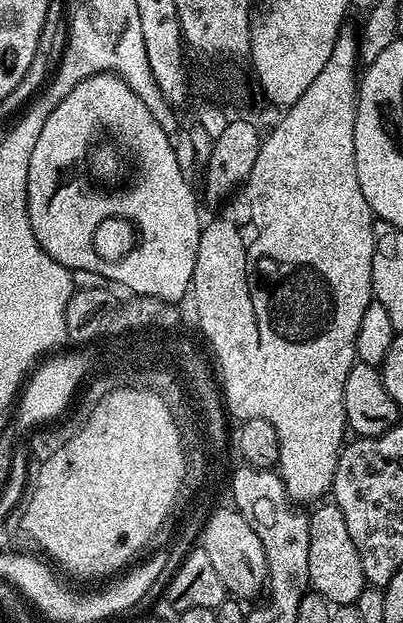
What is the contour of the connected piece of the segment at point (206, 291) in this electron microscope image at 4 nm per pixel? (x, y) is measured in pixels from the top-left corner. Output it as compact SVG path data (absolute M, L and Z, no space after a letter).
M342 28L341 34L335 39L335 47L331 47L331 55L323 71L315 78L311 87L299 95L294 105L288 106L281 117L281 122L268 134L264 134L259 147L258 159L251 168L251 173L241 185L239 191L233 193L231 199L224 202L225 210L206 224L199 239L199 255L195 259L191 297L197 300L197 321L201 324L201 333L209 340L213 348L212 360L219 374L220 392L223 394L224 408L230 414L237 416L238 422L247 419L267 419L275 427L275 435L279 435L279 459L277 465L285 489L294 503L313 501L317 503L321 497L330 492L337 470L337 460L346 444L347 426L345 423L345 408L343 407L343 383L347 379L347 371L351 371L357 360L355 339L359 335L359 322L363 319L363 311L367 311L373 300L371 287L371 255L373 254L373 223L374 215L367 199L363 199L363 187L359 187L359 175L355 171L355 115L357 114L357 99L359 96L359 58L357 55L358 34Z

